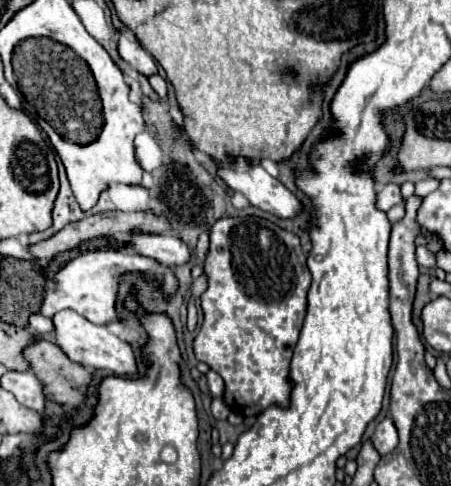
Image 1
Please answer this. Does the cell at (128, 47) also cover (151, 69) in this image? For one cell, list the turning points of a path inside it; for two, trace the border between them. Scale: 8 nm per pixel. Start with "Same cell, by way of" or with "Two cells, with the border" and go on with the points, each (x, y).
Same cell, by way of (141, 55)

